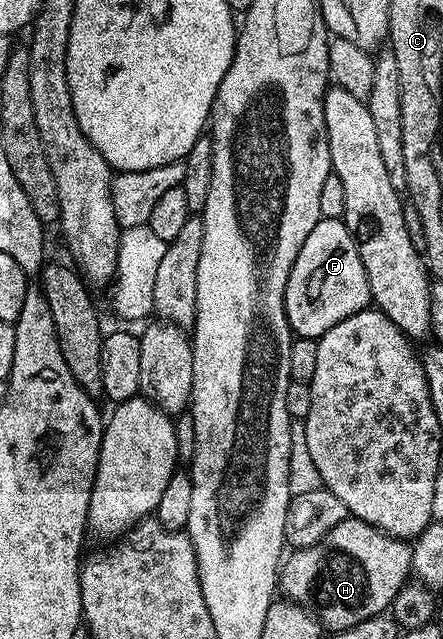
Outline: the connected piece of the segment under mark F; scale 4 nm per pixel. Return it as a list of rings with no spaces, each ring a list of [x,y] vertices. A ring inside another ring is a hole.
[[[322,218],[317,227],[309,231],[293,263],[293,271],[289,271],[285,311],[292,334],[295,337],[321,338],[329,327],[337,327],[337,323],[349,319],[349,315],[357,315],[371,304],[369,279],[354,235],[340,218]]]

